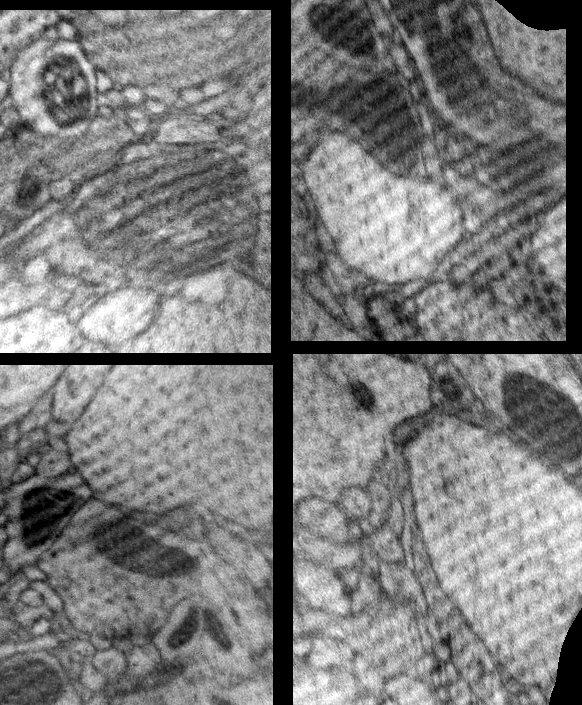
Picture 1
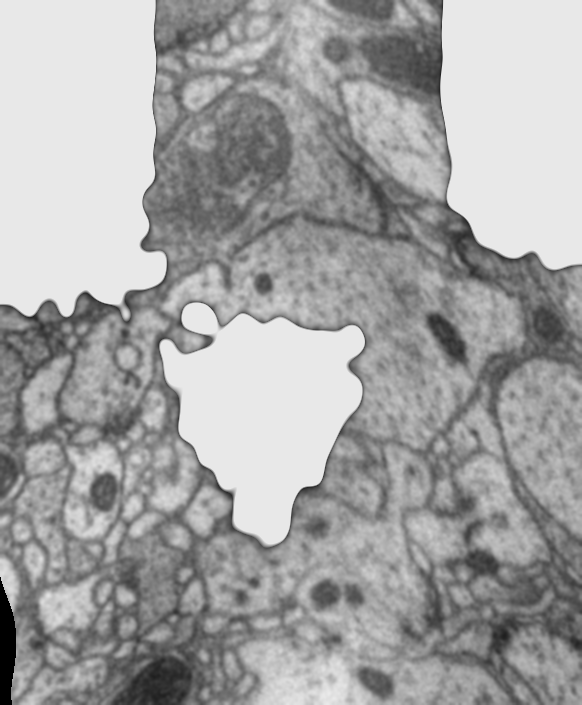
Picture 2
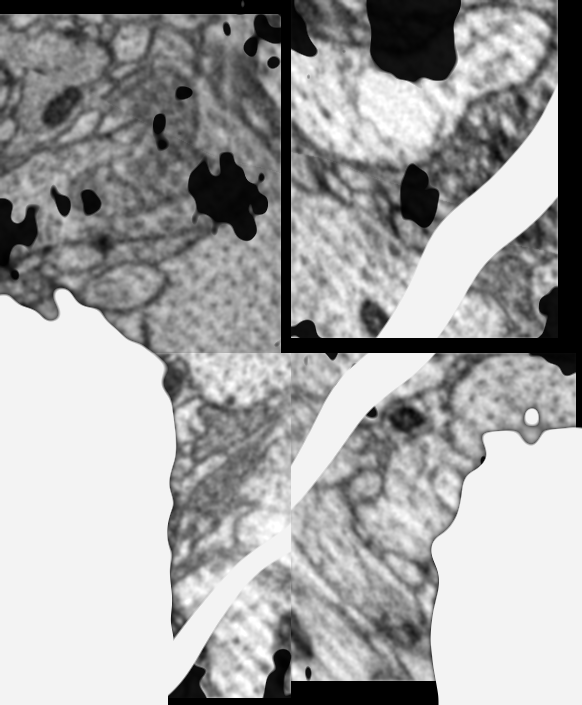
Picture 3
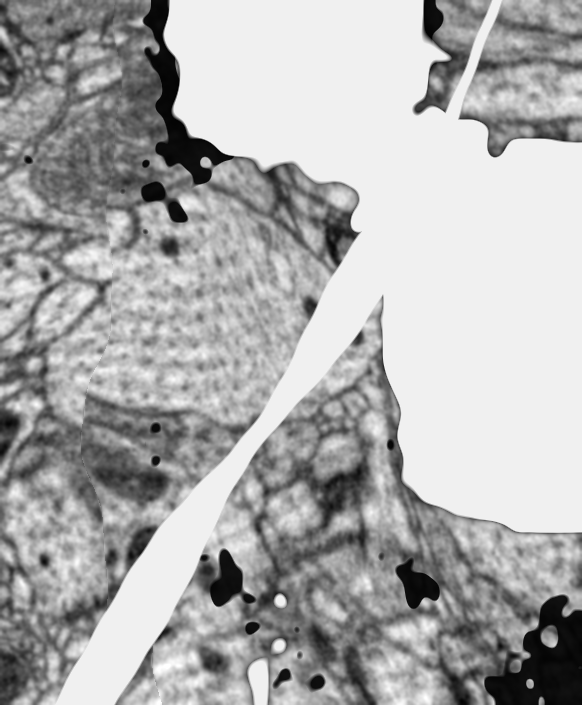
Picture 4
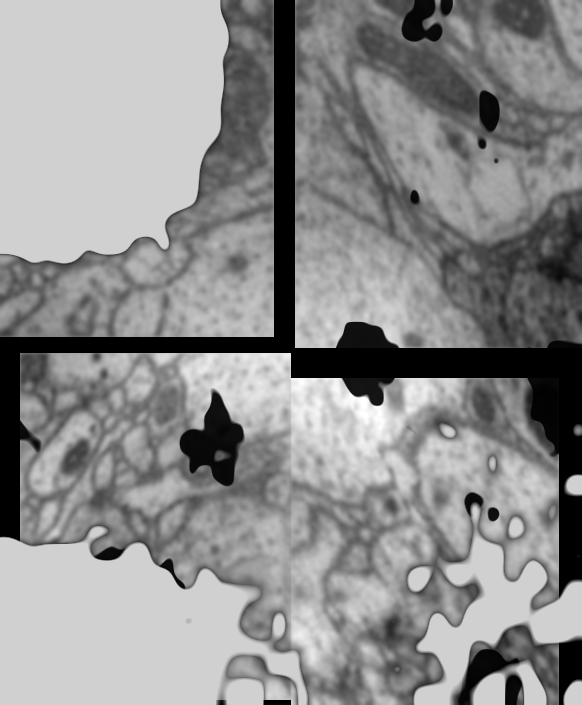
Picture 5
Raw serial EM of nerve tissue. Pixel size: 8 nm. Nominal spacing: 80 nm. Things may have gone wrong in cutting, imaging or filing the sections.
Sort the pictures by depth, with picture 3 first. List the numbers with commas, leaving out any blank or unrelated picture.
3, 5, 2, 4, 1

